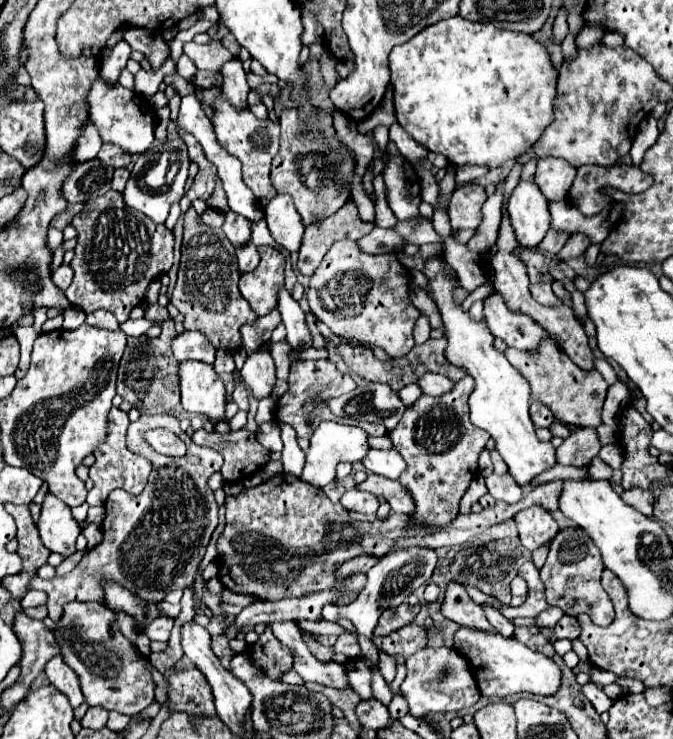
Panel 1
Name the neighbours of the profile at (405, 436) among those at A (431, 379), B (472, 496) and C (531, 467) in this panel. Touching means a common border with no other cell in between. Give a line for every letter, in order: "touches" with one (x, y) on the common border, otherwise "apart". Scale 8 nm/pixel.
A: touches (442, 394)
B: touches (465, 493)
C: touches (469, 409)

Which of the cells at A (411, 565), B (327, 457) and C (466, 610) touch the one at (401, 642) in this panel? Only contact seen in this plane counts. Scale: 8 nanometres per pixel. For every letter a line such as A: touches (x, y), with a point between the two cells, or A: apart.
A: touches (375, 643)
B: apart
C: apart

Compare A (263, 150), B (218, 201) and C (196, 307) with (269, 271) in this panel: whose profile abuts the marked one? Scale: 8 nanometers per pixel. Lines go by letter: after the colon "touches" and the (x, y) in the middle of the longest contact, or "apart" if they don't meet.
A: apart
B: apart
C: touches (244, 297)

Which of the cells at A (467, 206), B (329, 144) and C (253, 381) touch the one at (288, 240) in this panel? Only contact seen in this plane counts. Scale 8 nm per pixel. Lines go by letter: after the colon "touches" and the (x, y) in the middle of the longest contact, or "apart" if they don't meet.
A: apart
B: touches (294, 206)
C: apart

